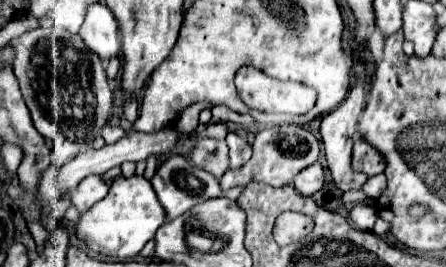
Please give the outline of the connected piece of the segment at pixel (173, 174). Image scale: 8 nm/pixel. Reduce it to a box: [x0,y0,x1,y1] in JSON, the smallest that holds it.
[151,154,223,220]

